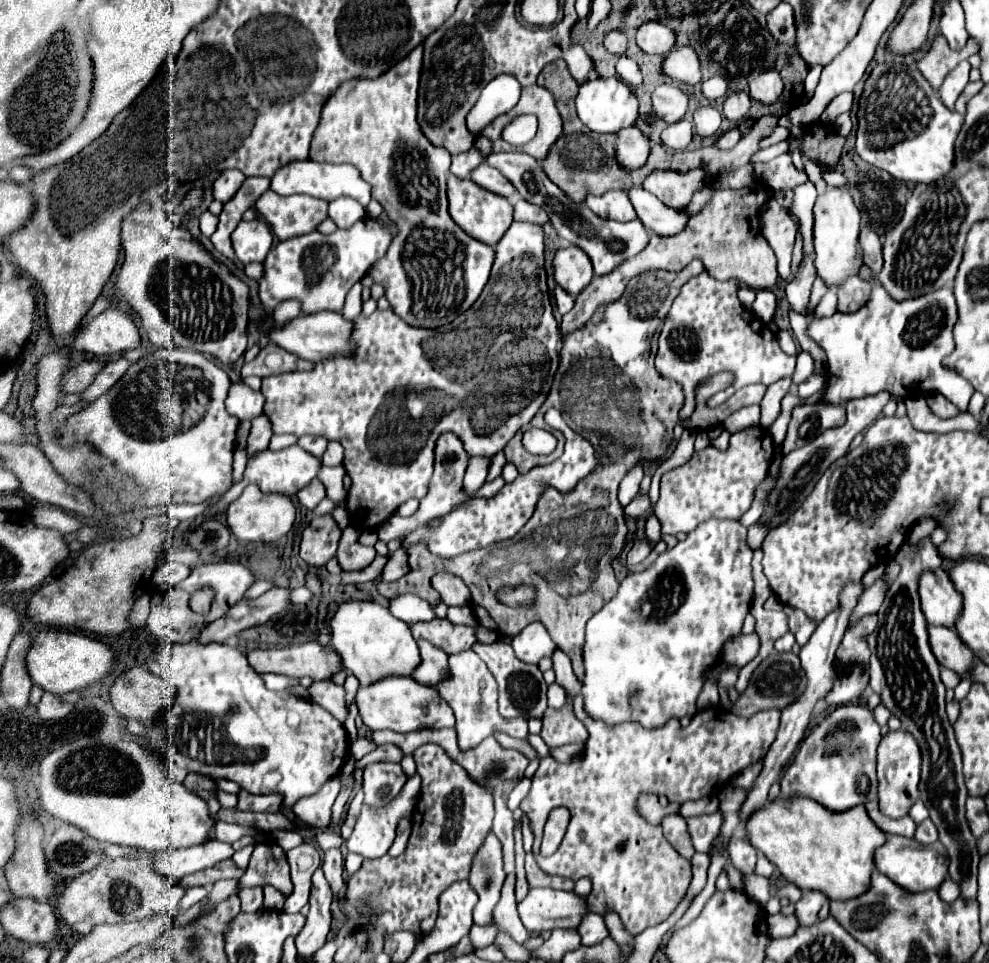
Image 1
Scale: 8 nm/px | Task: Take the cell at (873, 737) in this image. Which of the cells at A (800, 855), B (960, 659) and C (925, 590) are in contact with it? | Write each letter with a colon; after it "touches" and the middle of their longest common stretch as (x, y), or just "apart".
A: touches (822, 805)
B: apart
C: apart

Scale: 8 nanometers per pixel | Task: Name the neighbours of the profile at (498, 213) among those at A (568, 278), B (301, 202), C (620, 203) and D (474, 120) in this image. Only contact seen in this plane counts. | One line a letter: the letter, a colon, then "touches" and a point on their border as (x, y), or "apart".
A: apart
B: apart
C: apart
D: apart

